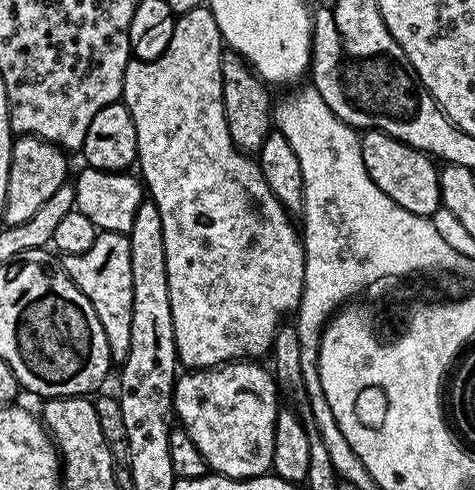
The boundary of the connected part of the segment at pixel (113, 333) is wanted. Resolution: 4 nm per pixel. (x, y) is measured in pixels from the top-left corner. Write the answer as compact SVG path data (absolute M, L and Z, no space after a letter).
M100 232L94 246L86 254L66 256L62 260L63 271L86 294L102 330L106 330L106 342L110 346L113 361L122 362L130 354L130 321L134 314L134 277L130 271L130 242L122 232Z

